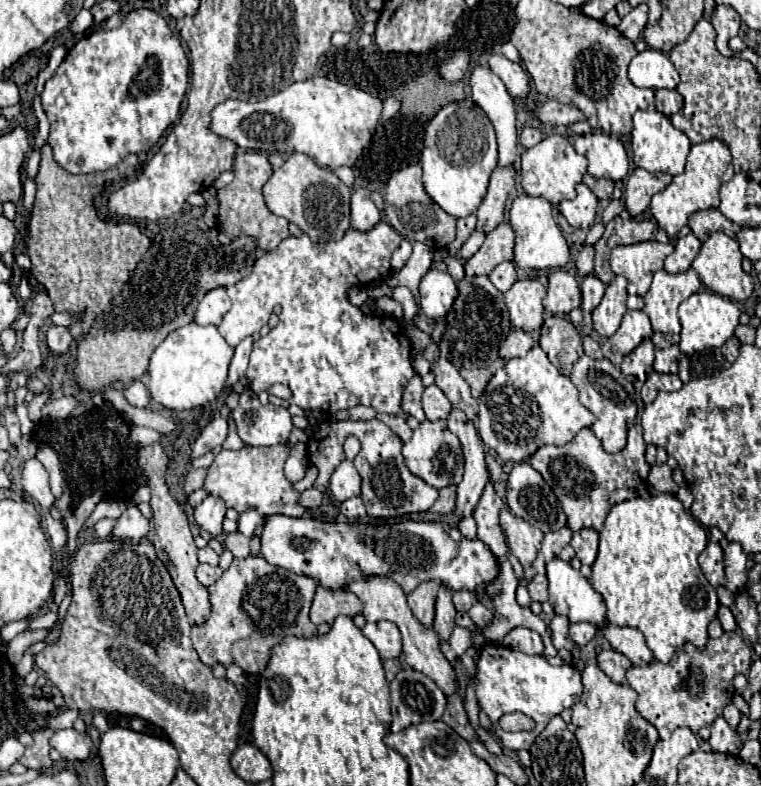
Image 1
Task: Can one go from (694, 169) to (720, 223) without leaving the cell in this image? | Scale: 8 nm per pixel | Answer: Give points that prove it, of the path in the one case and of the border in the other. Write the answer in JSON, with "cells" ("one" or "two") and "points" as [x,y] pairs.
{"cells":"two","points":[[688,225],[689,218],[693,214],[695,214],[695,212],[700,212],[701,210],[709,210],[709,208],[718,208]]}

